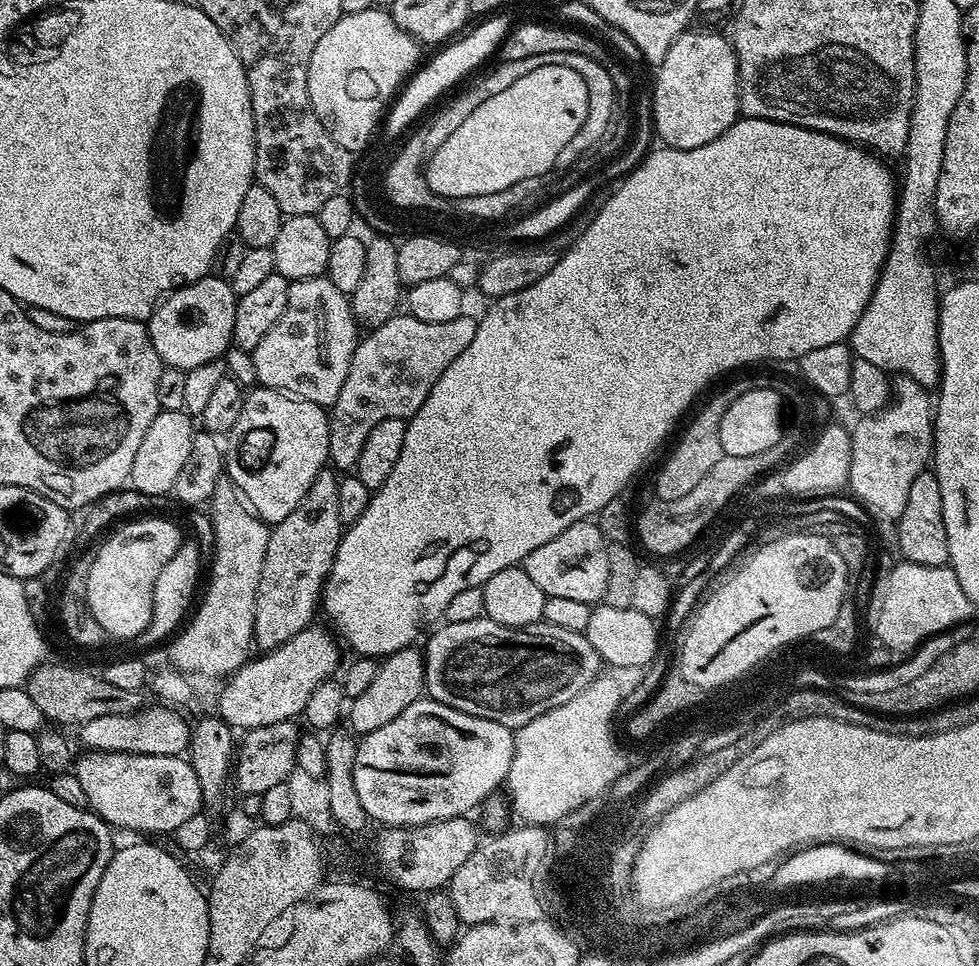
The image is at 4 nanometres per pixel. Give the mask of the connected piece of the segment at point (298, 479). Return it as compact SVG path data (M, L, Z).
M256 386L244 397L242 414L238 422L226 433L226 455L224 466L227 479L236 485L236 491L246 501L249 508L269 526L275 526L306 498L310 482L325 471L328 458L328 417L329 413L321 405L279 392L277 388Z

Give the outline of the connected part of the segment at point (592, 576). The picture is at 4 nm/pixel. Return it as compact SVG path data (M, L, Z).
M591 519L579 520L566 526L562 534L550 538L550 542L538 546L538 550L530 550L522 566L545 597L570 598L574 602L586 602L595 606L603 601L606 594L608 544L599 523Z

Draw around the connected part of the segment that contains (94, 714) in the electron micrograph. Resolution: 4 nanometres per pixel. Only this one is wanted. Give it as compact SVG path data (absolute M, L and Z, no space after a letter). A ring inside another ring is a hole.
M45 662L32 671L32 677L26 685L30 698L34 698L38 710L42 710L45 721L56 726L73 724L79 726L86 722L94 722L94 718L106 718L106 714L131 716L142 708L140 692L121 690L118 686L110 686L103 675L83 672L80 668L71 668L68 664L51 664Z

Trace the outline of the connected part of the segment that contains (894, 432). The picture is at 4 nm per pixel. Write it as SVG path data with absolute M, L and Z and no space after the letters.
M897 375L894 380L894 399L882 412L865 415L851 429L852 453L850 454L850 474L847 487L868 507L872 516L880 520L895 522L900 519L902 510L906 510L906 498L914 478L925 471L931 461L934 447L934 400L929 389L923 388L908 376Z

